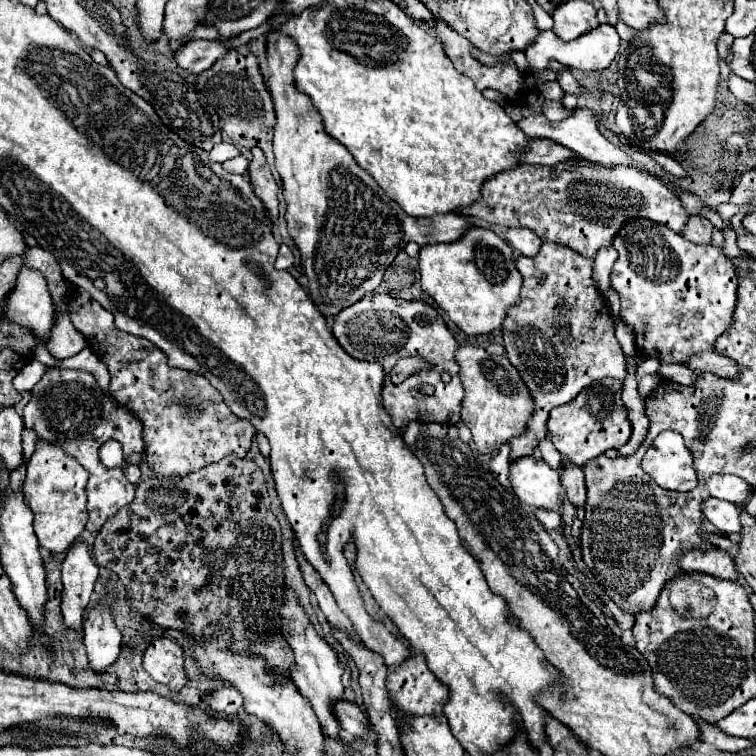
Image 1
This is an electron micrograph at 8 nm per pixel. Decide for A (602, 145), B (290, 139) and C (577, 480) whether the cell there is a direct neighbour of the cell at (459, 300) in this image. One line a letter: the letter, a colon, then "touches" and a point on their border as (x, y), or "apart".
A: apart
B: touches (453, 240)
C: apart

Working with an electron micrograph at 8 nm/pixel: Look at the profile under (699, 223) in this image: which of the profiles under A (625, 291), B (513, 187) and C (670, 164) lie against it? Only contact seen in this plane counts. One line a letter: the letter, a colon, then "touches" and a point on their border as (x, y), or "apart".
A: touches (692, 242)
B: touches (684, 223)
C: apart

